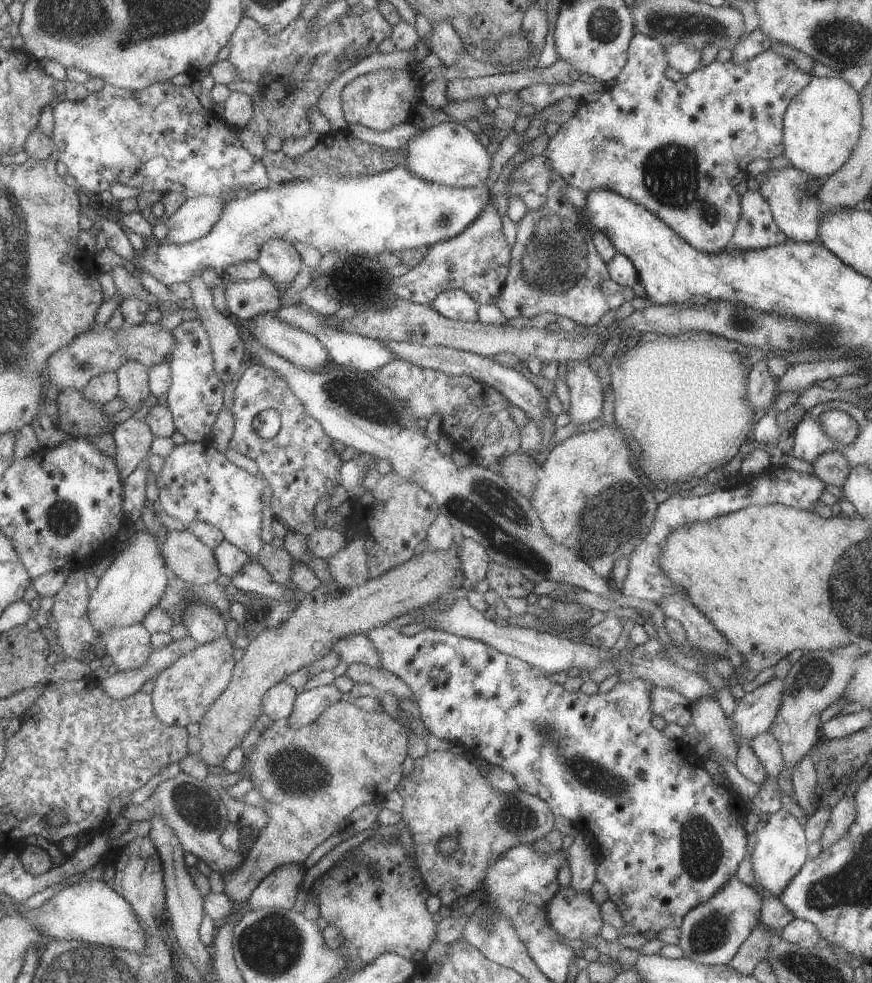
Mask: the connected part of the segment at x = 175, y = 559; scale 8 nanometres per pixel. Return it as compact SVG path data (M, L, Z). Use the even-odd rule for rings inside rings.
M189 529L169 532L161 550L170 573L194 585L214 582L219 576L213 551Z

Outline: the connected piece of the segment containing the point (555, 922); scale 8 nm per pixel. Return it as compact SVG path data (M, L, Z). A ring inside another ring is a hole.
M571 885L560 887L546 904L546 918L555 934L585 942L597 936L603 924L596 903L587 891L576 891Z

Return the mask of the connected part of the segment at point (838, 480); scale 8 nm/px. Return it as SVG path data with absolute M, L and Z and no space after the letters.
M827 451L819 455L812 463L814 476L825 485L835 485L842 488L850 471L849 463L837 451Z

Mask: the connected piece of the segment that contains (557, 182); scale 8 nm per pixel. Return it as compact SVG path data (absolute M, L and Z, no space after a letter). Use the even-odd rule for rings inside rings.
M552 170L545 204L539 210L527 211L515 225L516 239L510 246L508 273L494 300L506 322L515 317L533 318L551 312L590 328L606 312L635 297L632 289L611 280L607 265L593 244L593 231L581 210L561 198L566 186L562 177Z

